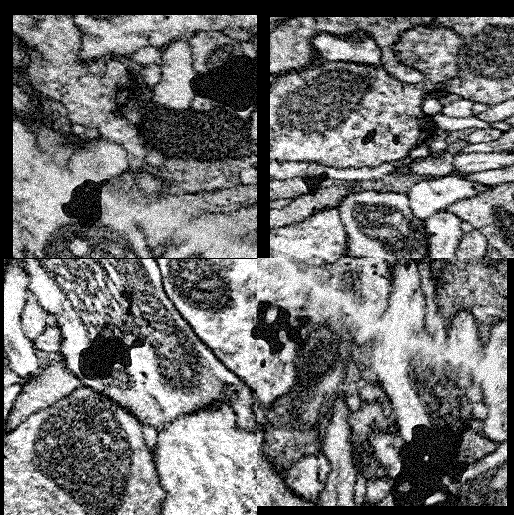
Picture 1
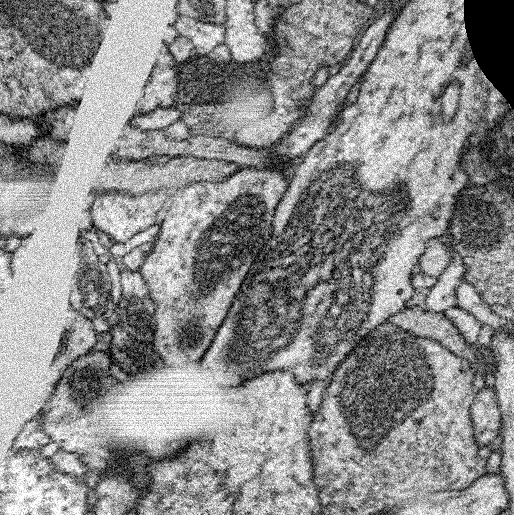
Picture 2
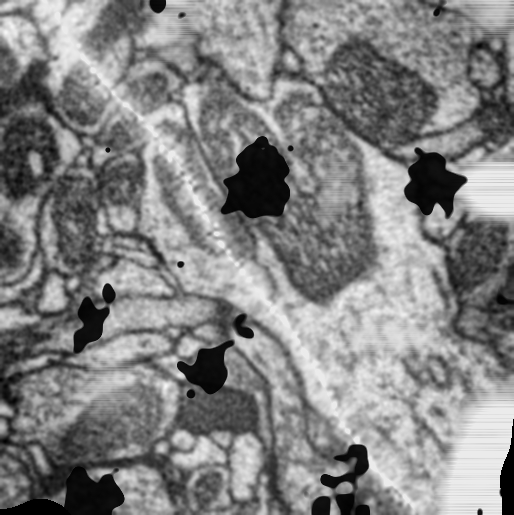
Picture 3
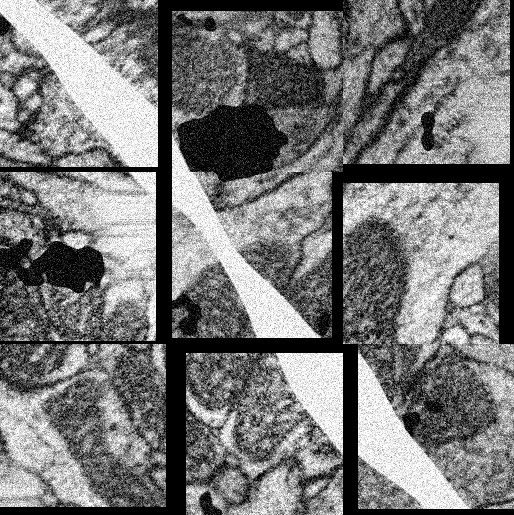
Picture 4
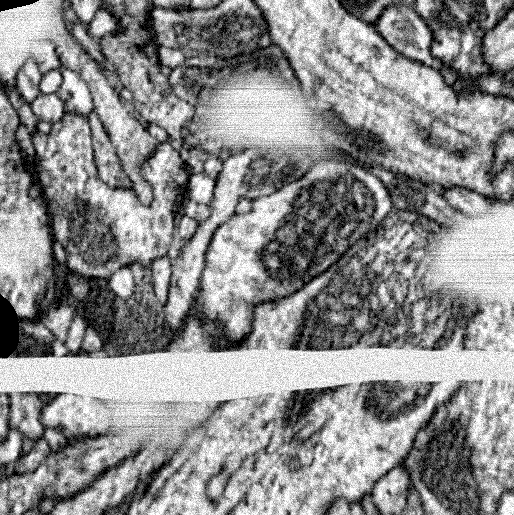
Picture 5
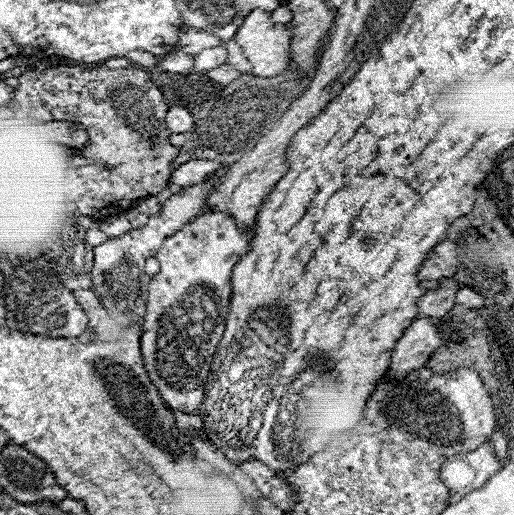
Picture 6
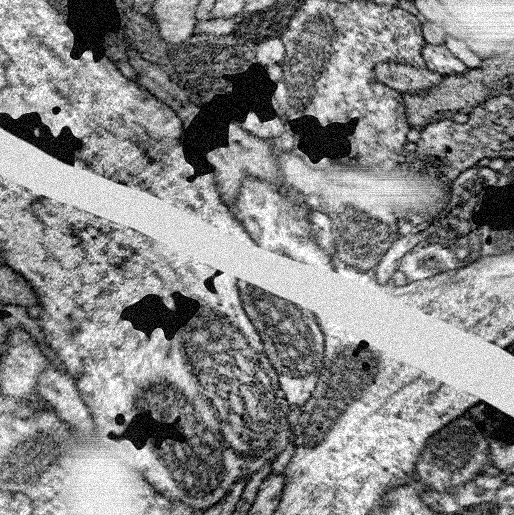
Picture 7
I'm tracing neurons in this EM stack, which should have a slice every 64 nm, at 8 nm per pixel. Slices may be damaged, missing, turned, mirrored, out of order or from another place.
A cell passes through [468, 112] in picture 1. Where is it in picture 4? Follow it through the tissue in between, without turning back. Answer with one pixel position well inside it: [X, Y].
[1, 109]

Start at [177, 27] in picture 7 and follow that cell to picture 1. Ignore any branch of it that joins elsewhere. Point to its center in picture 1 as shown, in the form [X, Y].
[176, 90]

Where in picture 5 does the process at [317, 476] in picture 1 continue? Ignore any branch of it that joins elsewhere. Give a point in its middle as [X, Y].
[472, 203]

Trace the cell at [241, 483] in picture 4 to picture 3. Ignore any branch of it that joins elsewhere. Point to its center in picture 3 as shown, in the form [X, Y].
[183, 56]

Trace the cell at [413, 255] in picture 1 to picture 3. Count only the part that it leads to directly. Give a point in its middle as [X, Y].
[53, 297]

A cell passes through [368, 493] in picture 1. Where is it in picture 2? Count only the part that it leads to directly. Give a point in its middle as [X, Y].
[66, 462]

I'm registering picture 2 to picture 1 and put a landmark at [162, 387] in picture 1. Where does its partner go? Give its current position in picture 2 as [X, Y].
[296, 332]

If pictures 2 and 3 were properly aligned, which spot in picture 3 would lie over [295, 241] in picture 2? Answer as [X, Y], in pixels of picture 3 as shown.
[281, 232]

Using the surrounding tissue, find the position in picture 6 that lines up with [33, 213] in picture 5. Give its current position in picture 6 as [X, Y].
[89, 45]

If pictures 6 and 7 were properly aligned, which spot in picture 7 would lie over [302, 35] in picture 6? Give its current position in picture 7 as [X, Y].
[146, 3]

